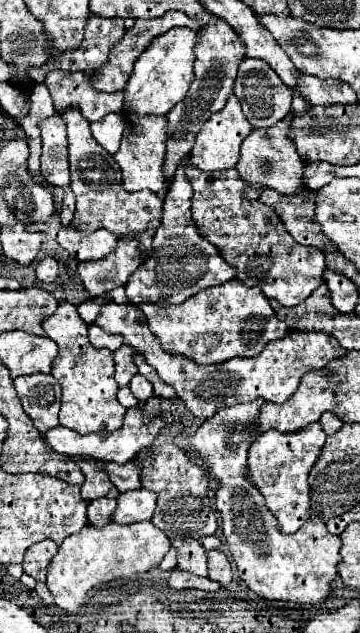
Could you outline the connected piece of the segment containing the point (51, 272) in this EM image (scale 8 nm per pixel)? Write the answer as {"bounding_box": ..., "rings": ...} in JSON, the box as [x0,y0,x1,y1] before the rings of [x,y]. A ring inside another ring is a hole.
{"bounding_box":[35,258,59,282],"rings":[[[43,258],[37,268],[35,268],[35,274],[37,274],[37,280],[39,282],[53,282],[59,274],[59,264],[55,258]]]}

